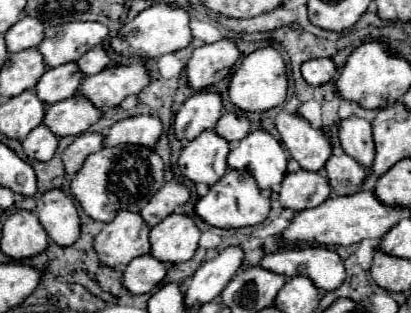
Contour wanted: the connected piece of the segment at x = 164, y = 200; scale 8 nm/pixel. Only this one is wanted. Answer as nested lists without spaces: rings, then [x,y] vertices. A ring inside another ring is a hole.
[[[164,183],[160,191],[146,203],[140,215],[148,225],[156,225],[158,221],[174,213],[178,207],[186,205],[188,199],[190,199],[190,189],[184,183]]]

